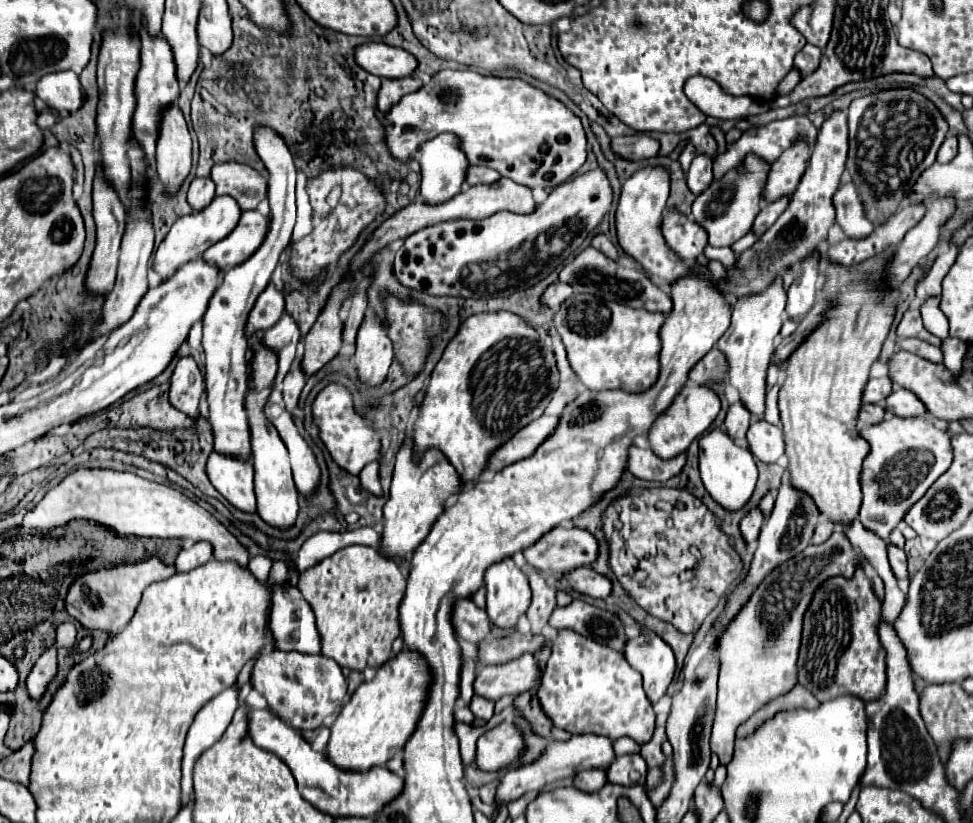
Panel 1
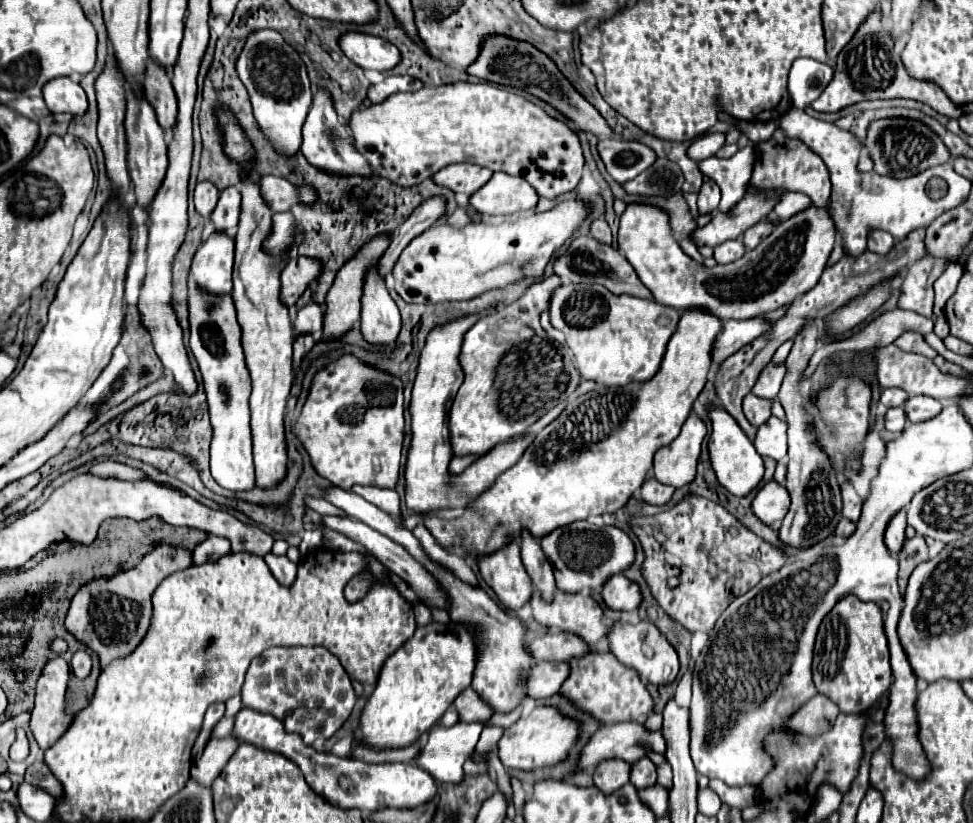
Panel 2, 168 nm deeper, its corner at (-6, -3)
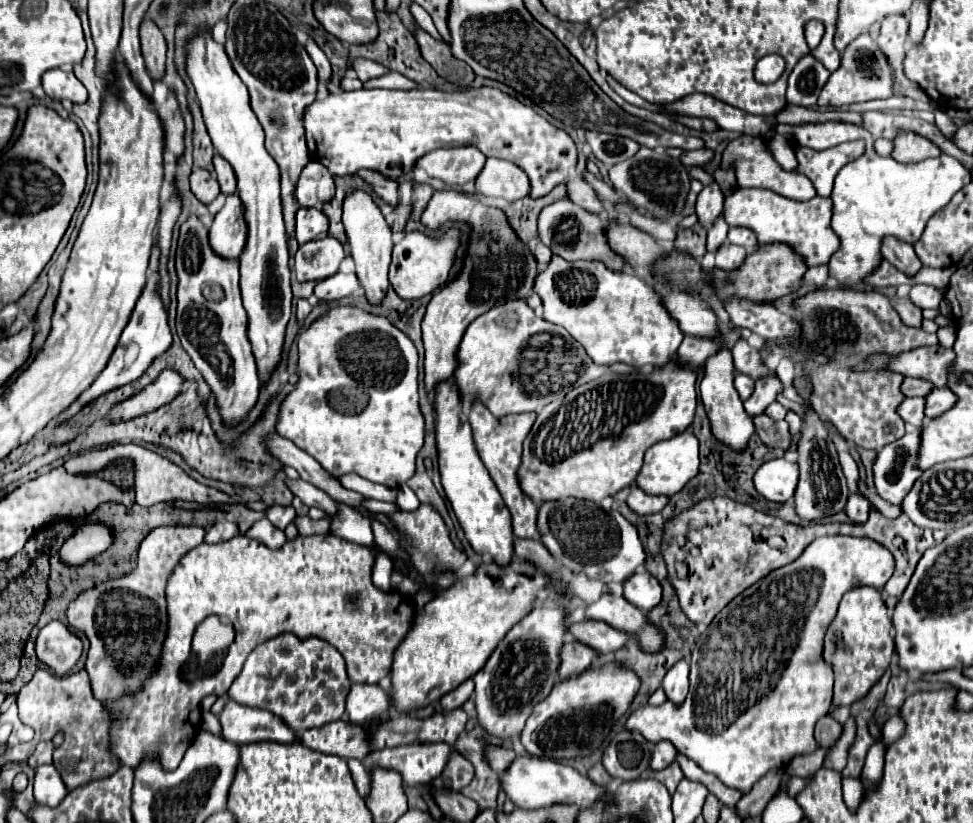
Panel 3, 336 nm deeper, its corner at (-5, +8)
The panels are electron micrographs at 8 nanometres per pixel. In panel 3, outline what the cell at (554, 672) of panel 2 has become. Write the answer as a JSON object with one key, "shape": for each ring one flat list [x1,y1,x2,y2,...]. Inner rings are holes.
{"shape":[[566,634,564,646,560,648,560,670,558,670,560,680,582,674,596,656,598,654,592,648,576,642,570,634]]}

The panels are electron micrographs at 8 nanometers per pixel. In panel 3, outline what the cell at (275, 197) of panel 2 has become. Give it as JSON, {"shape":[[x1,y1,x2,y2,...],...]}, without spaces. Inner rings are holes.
{"shape":[[308,162,304,170,300,172,300,178,296,182,296,202,300,206,322,206,334,196,334,180,326,166,320,166,320,162]]}

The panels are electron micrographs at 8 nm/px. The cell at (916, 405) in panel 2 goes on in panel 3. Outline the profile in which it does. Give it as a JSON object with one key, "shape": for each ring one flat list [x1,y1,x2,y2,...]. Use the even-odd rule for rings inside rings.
{"shape":[[932,388,930,394,926,396,926,406,924,406,924,414,926,418,936,418,942,412,950,410,956,402,956,396,950,388]]}

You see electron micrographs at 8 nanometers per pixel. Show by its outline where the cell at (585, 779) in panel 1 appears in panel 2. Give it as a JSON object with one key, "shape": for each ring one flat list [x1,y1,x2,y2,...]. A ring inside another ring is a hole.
{"shape":[[605,759,597,765,593,779,595,787,599,787,605,795,611,795,629,783,629,775,631,775,631,763,623,759]]}

